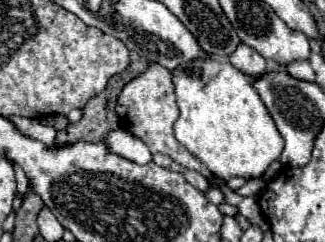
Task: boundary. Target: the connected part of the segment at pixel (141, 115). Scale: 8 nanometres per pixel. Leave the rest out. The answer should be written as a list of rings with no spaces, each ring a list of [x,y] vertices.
[[[150,64],[146,72],[142,72],[140,76],[136,76],[134,80],[130,80],[122,92],[118,94],[116,100],[116,114],[120,120],[120,128],[124,128],[126,132],[134,134],[136,138],[140,138],[142,142],[148,144],[152,154],[166,154],[172,160],[176,160],[178,164],[200,172],[202,176],[212,176],[212,172],[208,172],[208,168],[204,168],[204,164],[200,164],[200,160],[196,160],[176,138],[174,138],[174,122],[178,118],[178,106],[176,106],[176,96],[174,96],[174,84],[172,84],[172,72],[166,70],[160,64]]]

